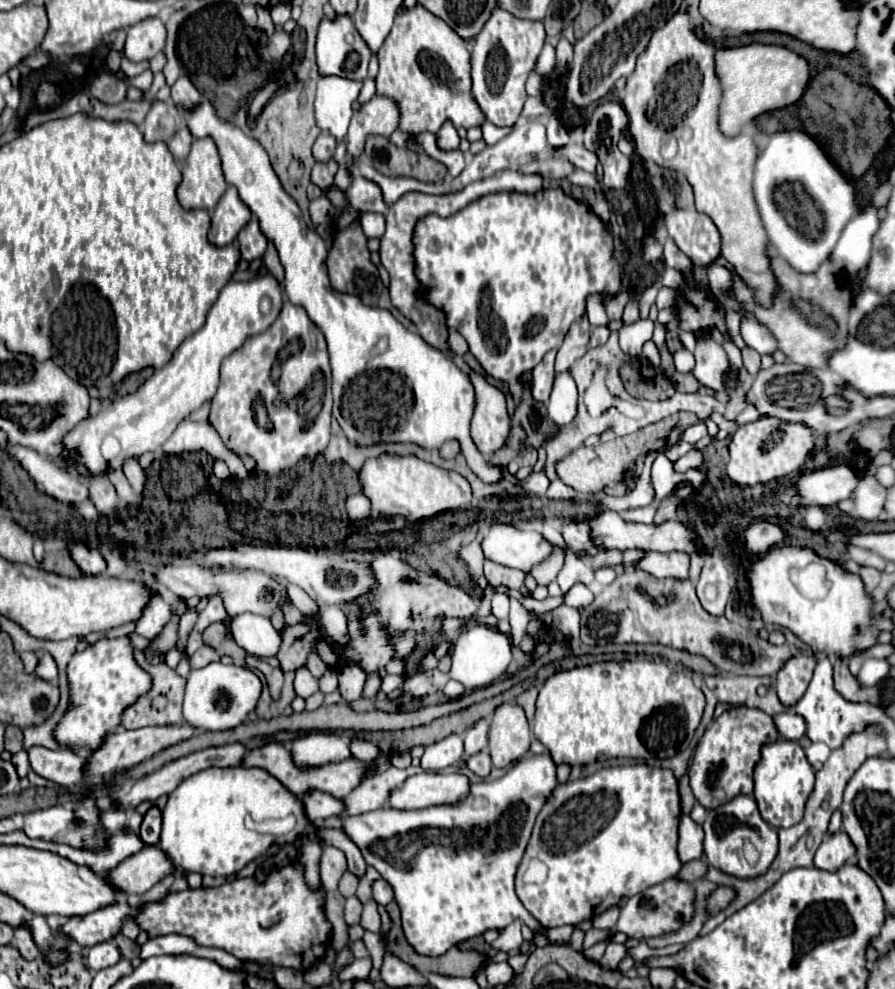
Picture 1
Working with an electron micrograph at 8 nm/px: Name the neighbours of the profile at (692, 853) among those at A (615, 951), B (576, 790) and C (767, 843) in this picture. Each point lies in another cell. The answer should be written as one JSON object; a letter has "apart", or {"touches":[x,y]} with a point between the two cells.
{"A":"apart","B":{"touches":[677,840]},"C":{"touches":[703,840]}}

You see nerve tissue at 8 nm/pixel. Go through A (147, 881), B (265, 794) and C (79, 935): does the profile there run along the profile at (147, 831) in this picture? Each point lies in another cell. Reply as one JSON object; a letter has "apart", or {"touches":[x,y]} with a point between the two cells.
{"A":{"touches":[151,844]},"B":{"touches":[161,827]},"C":"apart"}

